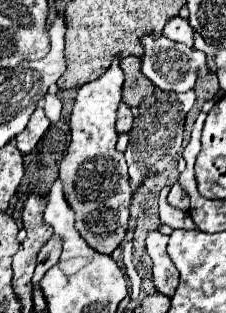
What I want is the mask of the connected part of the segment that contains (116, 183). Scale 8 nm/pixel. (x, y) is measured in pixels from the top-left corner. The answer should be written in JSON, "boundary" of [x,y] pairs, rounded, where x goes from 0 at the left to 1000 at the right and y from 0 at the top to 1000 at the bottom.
{"boundary":[[[518,179],[447,249],[350,281],[305,383],[314,460],[261,543],[288,633],[332,677],[332,728],[358,741],[376,773],[447,812],[491,812],[544,773],[588,620],[571,601],[553,498],[509,479],[509,377],[535,326],[535,275],[544,224],[527,217]]]}

